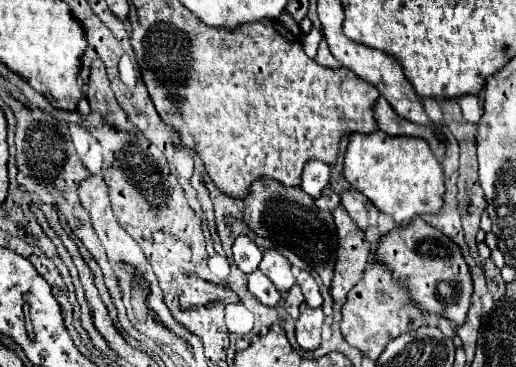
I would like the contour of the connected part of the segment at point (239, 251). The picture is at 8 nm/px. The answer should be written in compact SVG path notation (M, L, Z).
M238 236L234 240L234 246L232 246L232 252L234 252L234 262L236 266L244 272L244 274L250 274L258 268L260 260L262 260L262 250L254 244L254 240L250 236Z

